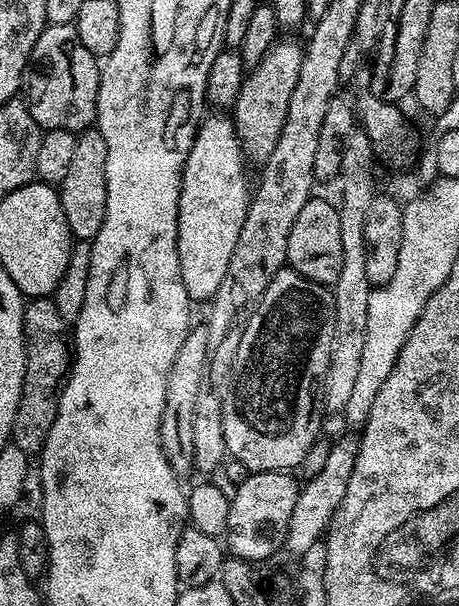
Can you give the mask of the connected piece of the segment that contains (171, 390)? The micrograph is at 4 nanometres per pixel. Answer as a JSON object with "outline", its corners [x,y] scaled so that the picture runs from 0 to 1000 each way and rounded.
{"outline":[[[420,540],[397,564],[379,604],[362,624],[362,663],[349,690],[349,734],[359,756],[386,782],[418,779],[423,767],[423,663],[431,658],[431,635],[440,625],[440,597],[449,597],[451,540]]]}

